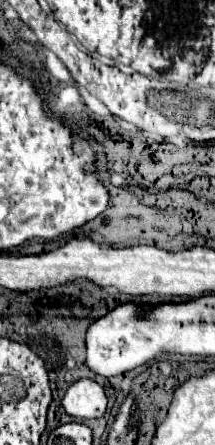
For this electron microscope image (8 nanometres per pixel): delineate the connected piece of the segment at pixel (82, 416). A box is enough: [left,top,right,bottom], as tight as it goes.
[61,379,107,421]

